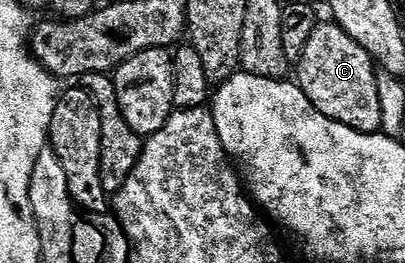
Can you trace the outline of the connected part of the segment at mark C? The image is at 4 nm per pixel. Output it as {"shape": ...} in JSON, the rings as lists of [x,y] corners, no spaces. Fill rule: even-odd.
{"shape":[[[320,22],[296,64],[296,83],[304,95],[328,118],[357,132],[382,132],[380,114],[379,69],[368,50],[356,42],[340,25]]]}

